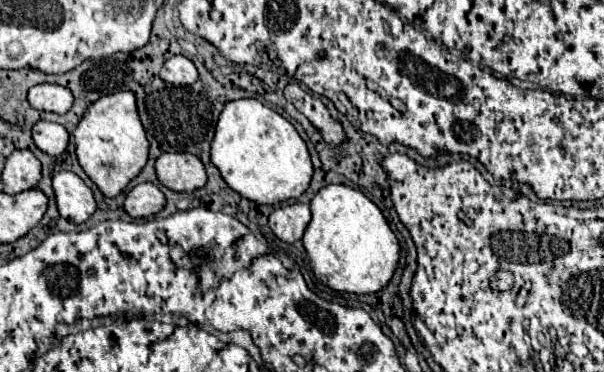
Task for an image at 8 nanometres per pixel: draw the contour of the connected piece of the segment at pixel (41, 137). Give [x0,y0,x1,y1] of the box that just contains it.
[32,120,68,156]

